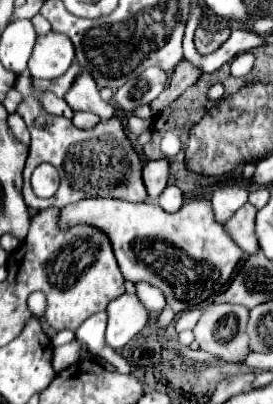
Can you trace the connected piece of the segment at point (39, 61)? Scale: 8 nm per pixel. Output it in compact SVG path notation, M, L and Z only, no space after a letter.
M51 31L47 37L37 37L29 59L29 71L35 79L57 79L71 67L73 59L75 49L69 37Z

